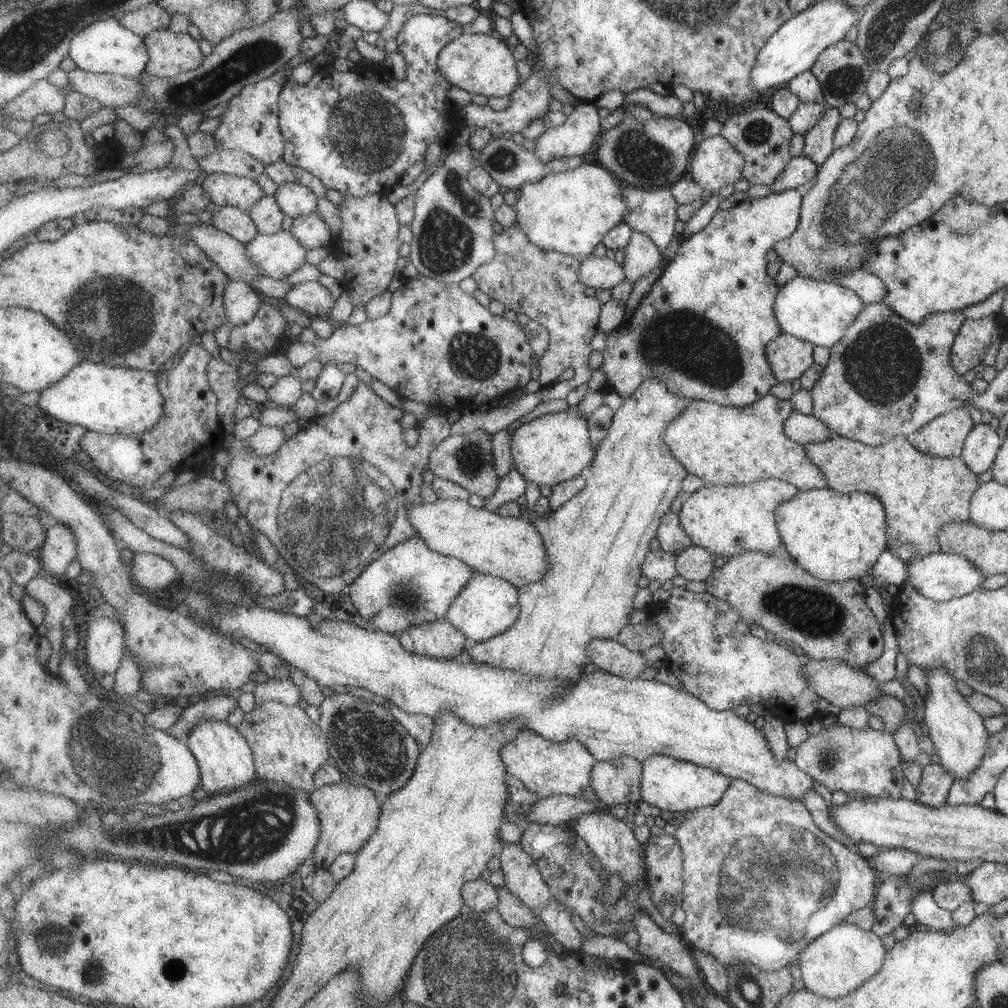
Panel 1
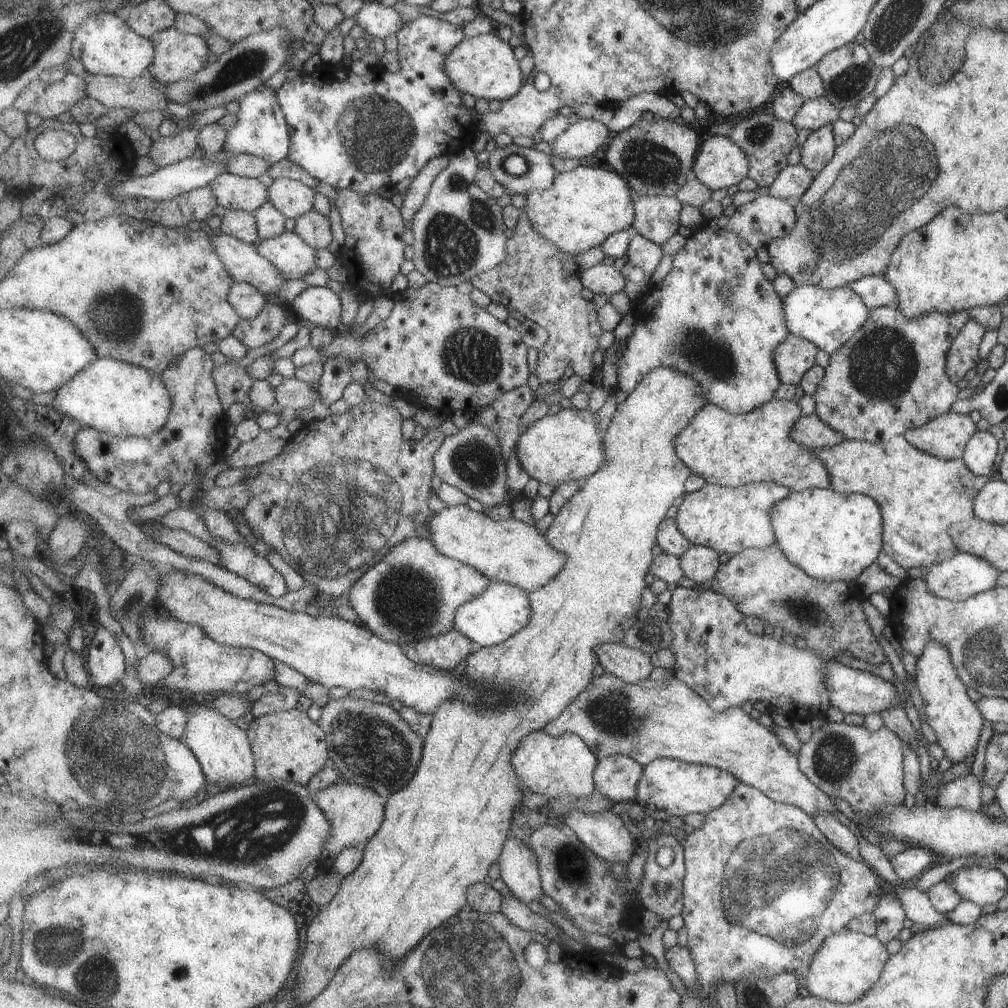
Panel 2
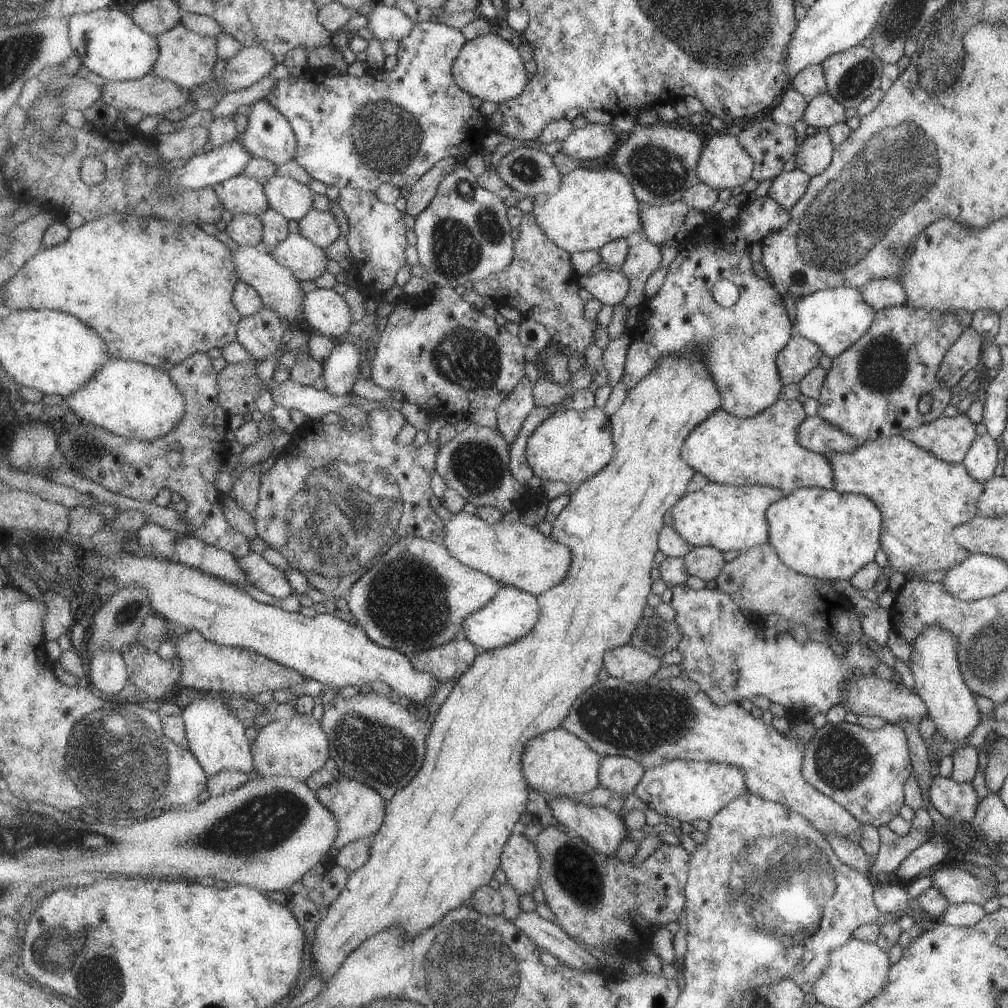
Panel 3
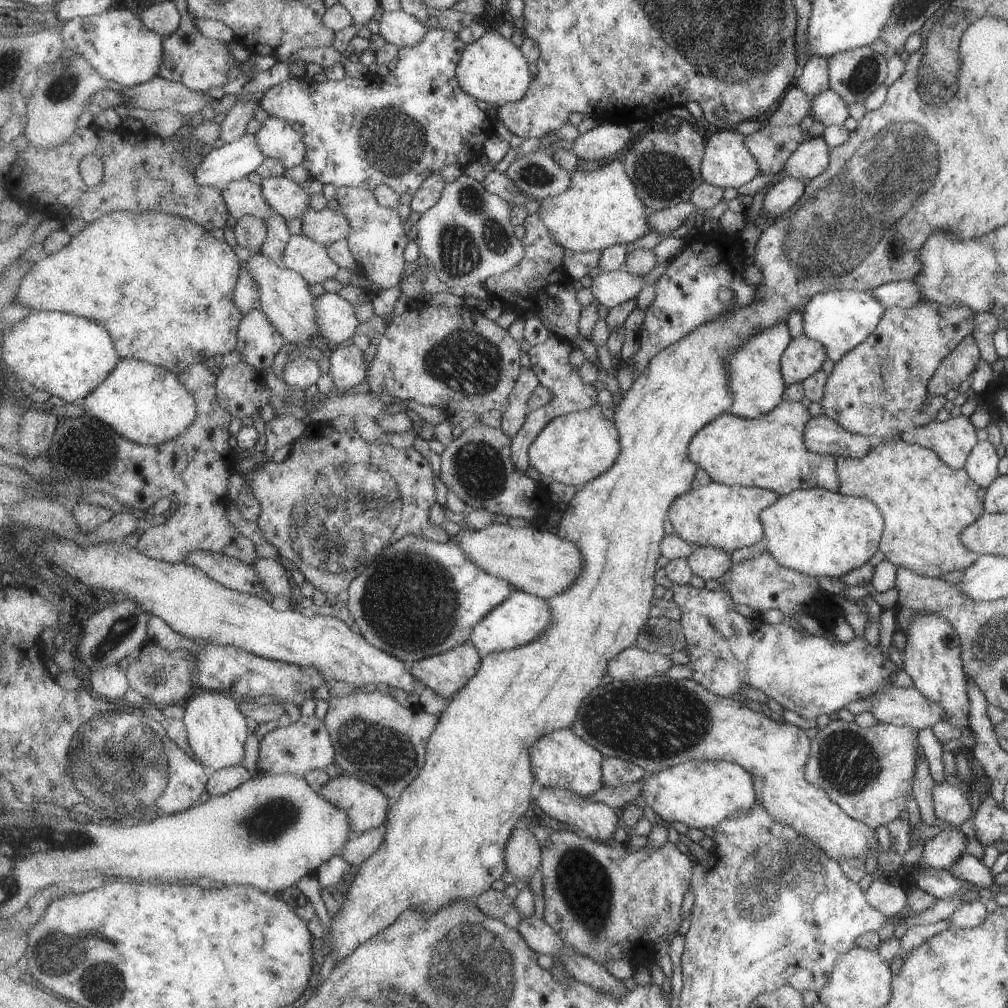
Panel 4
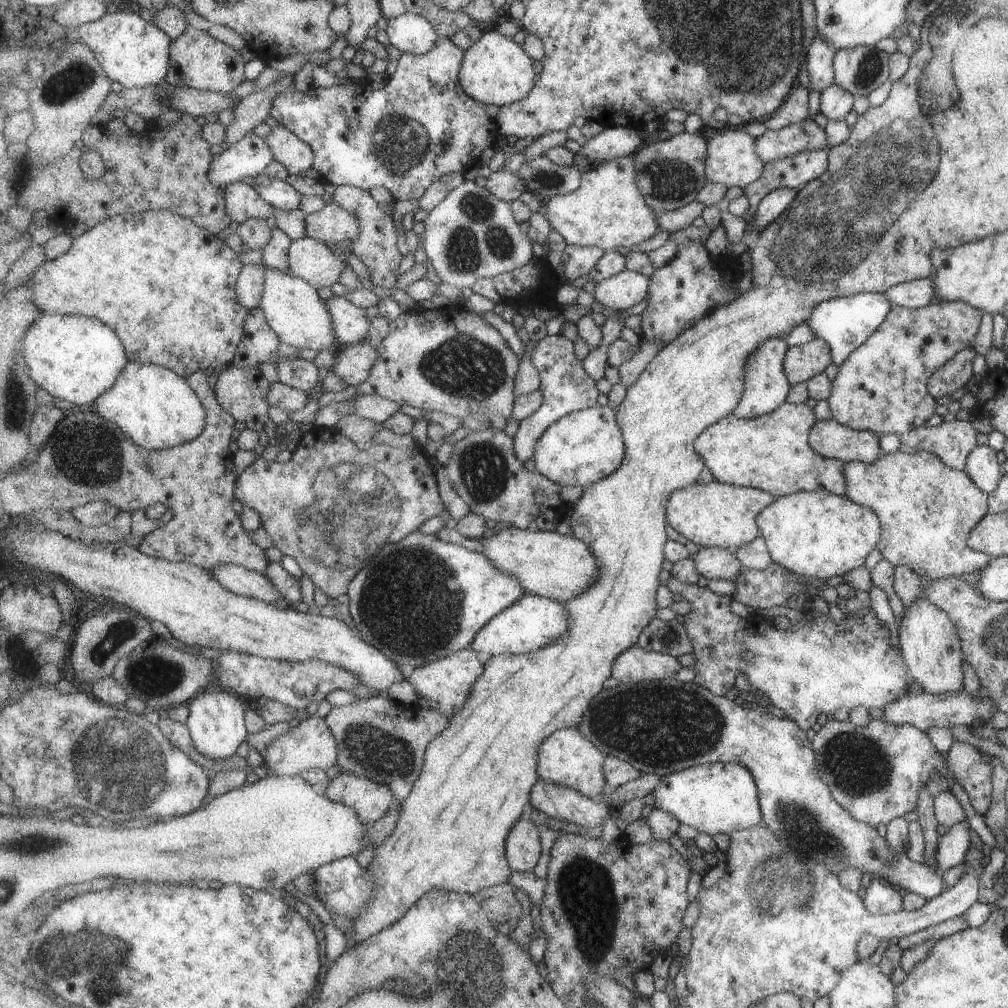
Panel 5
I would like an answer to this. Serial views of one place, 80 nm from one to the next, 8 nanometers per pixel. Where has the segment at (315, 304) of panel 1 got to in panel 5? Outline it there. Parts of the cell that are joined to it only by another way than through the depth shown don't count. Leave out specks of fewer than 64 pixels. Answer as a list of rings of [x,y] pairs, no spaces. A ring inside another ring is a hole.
[[[333,297],[325,302],[331,311],[335,332],[341,346],[363,343],[372,325],[372,320],[367,318],[367,310],[355,306],[345,297]]]

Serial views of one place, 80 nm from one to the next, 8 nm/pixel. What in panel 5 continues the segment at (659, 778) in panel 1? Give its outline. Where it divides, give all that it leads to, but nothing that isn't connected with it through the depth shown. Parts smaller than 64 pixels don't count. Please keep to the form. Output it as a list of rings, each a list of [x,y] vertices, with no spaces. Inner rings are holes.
[[[717,761],[716,763],[697,765],[665,775],[662,777],[659,786],[654,790],[653,797],[656,802],[654,808],[669,811],[682,823],[688,824],[697,831],[708,835],[717,836],[717,834],[721,833],[732,835],[736,830],[748,829],[761,824],[765,826],[759,800],[758,784],[754,773],[741,763]]]

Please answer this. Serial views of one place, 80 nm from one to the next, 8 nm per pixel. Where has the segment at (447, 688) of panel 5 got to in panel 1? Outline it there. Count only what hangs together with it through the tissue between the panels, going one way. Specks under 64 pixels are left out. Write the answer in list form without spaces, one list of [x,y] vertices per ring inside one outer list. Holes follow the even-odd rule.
[[[433,621],[407,629],[399,638],[412,653],[437,659],[459,658],[459,652],[469,650],[471,641],[451,621]]]

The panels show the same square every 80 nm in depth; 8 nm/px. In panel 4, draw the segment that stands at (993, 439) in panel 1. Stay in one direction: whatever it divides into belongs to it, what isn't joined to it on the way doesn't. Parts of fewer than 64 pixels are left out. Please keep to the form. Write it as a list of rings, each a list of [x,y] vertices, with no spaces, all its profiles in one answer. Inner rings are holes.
[[[989,441],[977,442],[969,451],[962,466],[975,484],[986,489],[997,476],[997,454]]]

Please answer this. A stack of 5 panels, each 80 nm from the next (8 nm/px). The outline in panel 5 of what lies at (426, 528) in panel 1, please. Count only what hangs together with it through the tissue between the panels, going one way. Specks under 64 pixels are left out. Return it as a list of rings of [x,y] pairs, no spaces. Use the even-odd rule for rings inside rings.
[[[515,525],[500,530],[491,538],[482,538],[482,552],[497,568],[514,574],[527,594],[549,597],[566,603],[581,596],[596,583],[600,560],[591,547],[580,538],[557,531],[532,531]]]

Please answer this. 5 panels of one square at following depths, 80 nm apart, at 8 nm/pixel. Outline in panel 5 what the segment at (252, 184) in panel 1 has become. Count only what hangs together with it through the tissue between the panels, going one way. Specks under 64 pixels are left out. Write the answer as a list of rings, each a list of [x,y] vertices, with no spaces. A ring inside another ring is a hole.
[[[239,181],[225,189],[226,209],[233,222],[240,224],[255,217],[272,221],[275,217],[277,208],[267,202],[254,186]]]

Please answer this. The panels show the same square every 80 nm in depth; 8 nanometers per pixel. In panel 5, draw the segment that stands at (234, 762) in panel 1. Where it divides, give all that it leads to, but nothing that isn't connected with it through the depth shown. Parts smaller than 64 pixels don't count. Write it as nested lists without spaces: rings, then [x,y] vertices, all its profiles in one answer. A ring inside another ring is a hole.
[[[209,688],[188,702],[190,710],[187,726],[197,750],[206,757],[223,760],[231,758],[250,735],[245,726],[245,712],[249,703],[227,688]]]

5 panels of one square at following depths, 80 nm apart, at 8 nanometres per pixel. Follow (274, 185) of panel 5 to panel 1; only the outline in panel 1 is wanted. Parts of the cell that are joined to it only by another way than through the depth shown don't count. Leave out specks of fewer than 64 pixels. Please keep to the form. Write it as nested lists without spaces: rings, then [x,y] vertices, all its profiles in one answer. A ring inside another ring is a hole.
[[[298,182],[278,185],[273,196],[279,201],[286,216],[292,219],[318,212],[318,198],[320,196],[307,185]]]

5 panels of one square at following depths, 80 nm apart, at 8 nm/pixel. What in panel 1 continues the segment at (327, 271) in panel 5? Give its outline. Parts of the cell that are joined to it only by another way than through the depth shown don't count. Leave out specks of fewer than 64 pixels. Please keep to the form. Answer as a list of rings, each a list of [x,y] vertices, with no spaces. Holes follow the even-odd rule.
[[[292,230],[272,235],[259,233],[247,246],[247,254],[260,266],[262,276],[273,279],[287,278],[307,262],[308,248],[297,240]]]

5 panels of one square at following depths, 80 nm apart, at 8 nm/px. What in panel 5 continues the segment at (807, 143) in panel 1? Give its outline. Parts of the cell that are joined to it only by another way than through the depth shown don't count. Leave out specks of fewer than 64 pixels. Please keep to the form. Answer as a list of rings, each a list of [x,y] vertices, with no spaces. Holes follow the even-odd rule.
[[[823,149],[798,152],[797,155],[774,160],[764,166],[763,176],[743,189],[749,202],[748,211],[741,217],[750,221],[762,200],[779,186],[799,189],[805,183],[822,175],[828,165],[828,151]]]

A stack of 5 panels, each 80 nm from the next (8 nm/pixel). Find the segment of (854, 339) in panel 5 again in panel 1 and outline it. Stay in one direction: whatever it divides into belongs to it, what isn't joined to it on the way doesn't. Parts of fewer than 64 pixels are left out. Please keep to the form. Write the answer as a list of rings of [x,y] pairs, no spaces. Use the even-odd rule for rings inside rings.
[[[796,274],[788,283],[778,287],[774,300],[774,315],[781,332],[815,346],[829,348],[845,335],[846,328],[854,322],[864,305],[862,299],[851,292],[851,289]]]

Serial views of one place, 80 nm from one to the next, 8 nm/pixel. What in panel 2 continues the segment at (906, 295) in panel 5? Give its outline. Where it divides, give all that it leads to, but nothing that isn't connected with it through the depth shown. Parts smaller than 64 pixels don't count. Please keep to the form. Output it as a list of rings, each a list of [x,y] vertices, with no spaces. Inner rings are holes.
[[[867,275],[847,286],[862,297],[868,309],[895,304],[896,290],[881,275]]]

